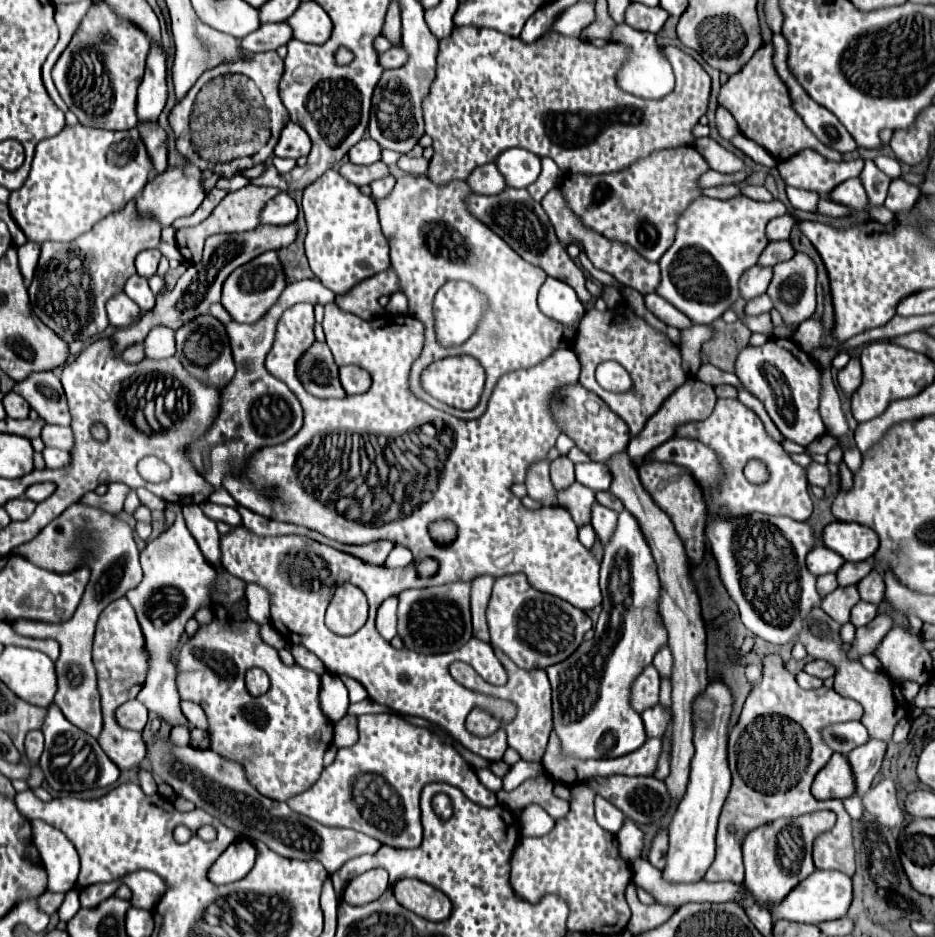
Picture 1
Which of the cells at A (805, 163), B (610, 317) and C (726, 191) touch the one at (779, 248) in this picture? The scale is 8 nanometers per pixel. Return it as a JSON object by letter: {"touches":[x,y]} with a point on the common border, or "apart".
{"A":"apart","B":"apart","C":"apart"}

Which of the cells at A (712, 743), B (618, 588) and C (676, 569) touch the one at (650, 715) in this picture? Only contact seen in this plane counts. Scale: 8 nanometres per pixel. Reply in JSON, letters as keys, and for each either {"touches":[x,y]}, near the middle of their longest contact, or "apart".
{"A":"apart","B":{"touches":[643,726]},"C":{"touches":[670,715]}}

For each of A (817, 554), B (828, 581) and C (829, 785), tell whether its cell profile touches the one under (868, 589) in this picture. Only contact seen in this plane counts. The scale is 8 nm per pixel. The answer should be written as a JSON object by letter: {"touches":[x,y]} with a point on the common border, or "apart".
{"A":"apart","B":"apart","C":"apart"}

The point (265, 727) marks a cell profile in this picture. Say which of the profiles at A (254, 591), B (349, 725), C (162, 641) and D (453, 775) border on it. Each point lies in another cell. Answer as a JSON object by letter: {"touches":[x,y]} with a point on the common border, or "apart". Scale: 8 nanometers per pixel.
{"A":{"touches":[250,616]},"B":{"touches":[333,733]},"C":{"touches":[212,589]},"D":{"touches":[309,788]}}

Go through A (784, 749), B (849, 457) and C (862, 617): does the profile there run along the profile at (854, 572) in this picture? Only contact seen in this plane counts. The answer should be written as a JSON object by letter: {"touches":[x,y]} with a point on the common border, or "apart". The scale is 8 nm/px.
{"A":"apart","B":"apart","C":"apart"}

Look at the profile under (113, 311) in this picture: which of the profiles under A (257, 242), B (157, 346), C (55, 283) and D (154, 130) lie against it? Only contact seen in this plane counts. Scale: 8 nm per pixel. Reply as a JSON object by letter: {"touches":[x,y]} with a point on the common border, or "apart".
{"A":{"touches":[132,323]},"B":"apart","C":{"touches":[106,303]},"D":"apart"}

